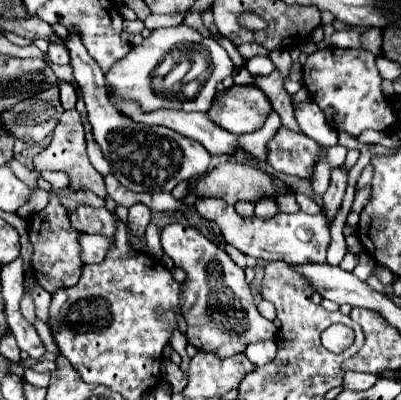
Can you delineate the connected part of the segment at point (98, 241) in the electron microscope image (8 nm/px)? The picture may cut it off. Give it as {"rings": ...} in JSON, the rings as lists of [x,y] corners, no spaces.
{"rings":[[[82,234],[80,236],[80,244],[82,244],[82,256],[86,264],[100,264],[104,262],[104,258],[108,256],[110,248],[114,246],[112,238],[106,236],[92,236],[92,234]]]}

